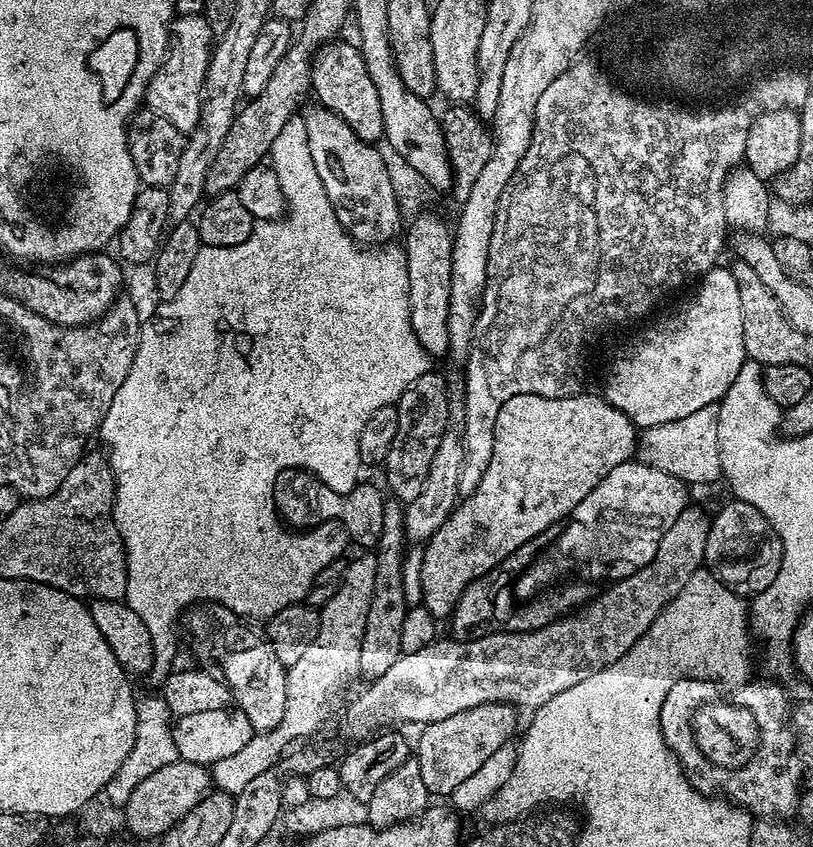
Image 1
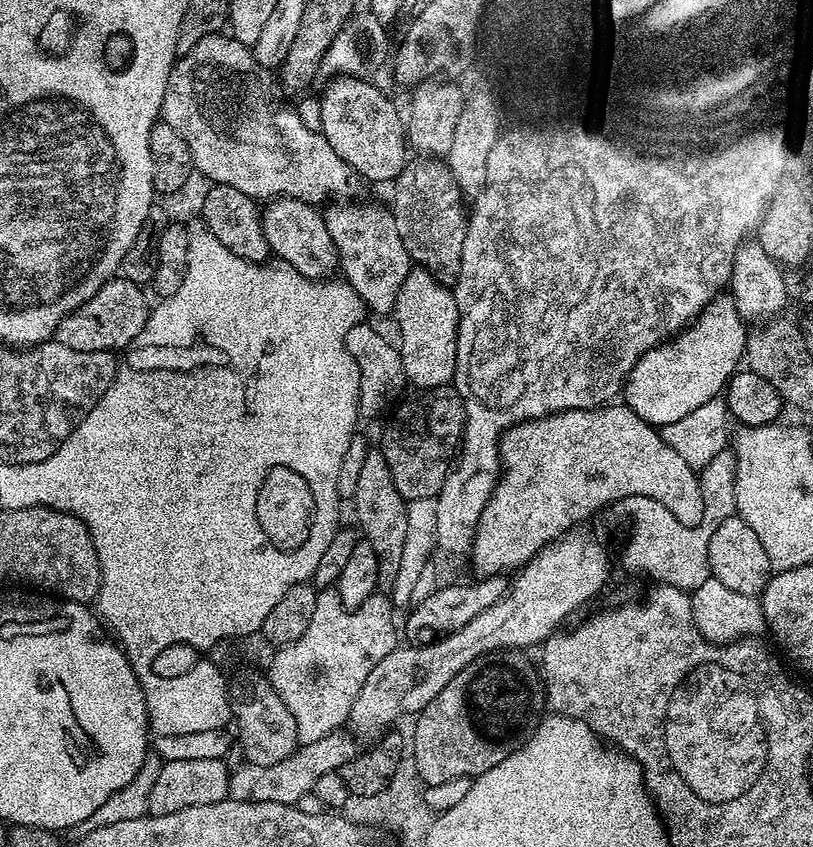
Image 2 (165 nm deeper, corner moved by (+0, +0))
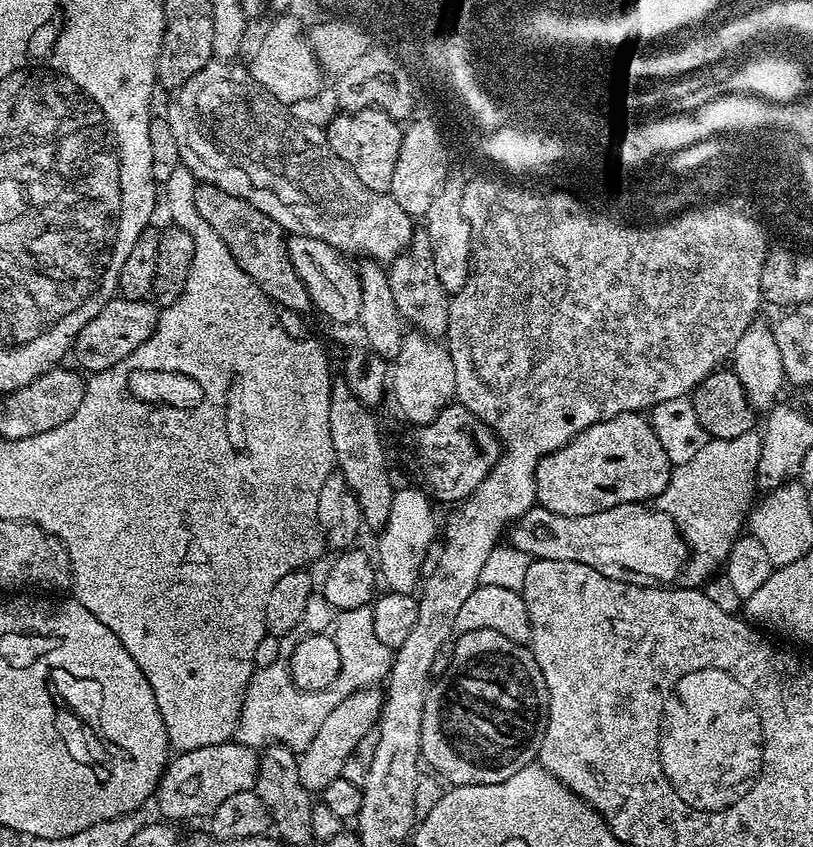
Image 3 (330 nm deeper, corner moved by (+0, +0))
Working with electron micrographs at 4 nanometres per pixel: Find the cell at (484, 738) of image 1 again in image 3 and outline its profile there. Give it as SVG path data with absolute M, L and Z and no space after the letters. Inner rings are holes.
M478 629L470 633L455 637L453 654L450 658L450 666L441 676L435 677L429 683L428 692L424 695L424 713L422 714L422 738L420 739L420 754L425 765L428 764L433 773L441 781L452 786L461 784L493 784L494 782L506 782L510 774L518 774L528 764L537 759L540 750L540 741L544 739L544 727L548 721L548 691L546 690L546 678L542 678L542 670L538 662L532 656L531 647L523 644L515 644L510 638L504 637L497 630Z

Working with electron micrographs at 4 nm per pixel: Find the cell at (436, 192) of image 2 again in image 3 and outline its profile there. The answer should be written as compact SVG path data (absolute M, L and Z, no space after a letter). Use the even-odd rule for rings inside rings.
M417 231L408 243L407 249L391 261L388 281L390 290L394 290L394 302L398 305L400 315L413 329L433 338L443 337L447 333L450 293L438 282L432 257L432 243L427 231Z

